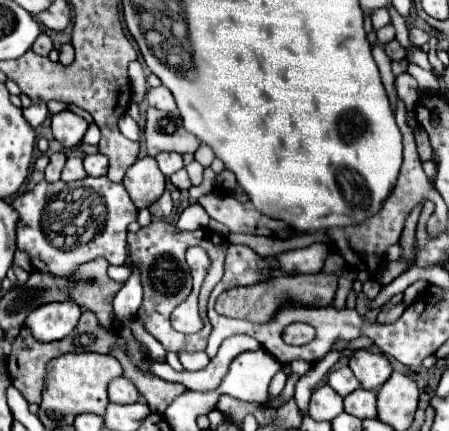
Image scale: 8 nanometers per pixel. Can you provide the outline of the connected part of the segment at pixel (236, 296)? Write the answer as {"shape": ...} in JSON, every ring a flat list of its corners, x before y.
{"shape":[[316,273,316,275,284,275,276,277,268,283,258,283,250,287,232,287,224,293,218,295,216,299,216,311,224,317,232,319,248,319,248,321,258,321,258,323,268,323,276,309,284,305,286,301,294,301,300,305,310,305,310,307,328,307,334,299,334,293,338,289,338,277,332,273]]}

